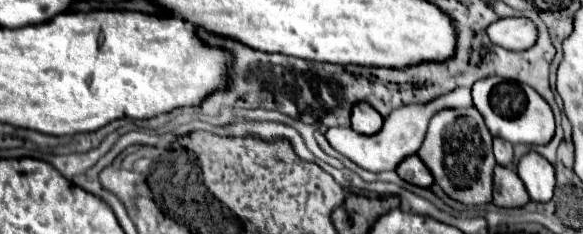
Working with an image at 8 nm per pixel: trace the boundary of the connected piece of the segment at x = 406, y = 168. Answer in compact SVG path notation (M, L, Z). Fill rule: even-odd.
M416 155L404 159L398 165L396 173L400 175L400 179L404 179L404 181L408 181L412 185L418 185L418 187L432 187L432 183L434 183L430 171L426 169L426 165Z

